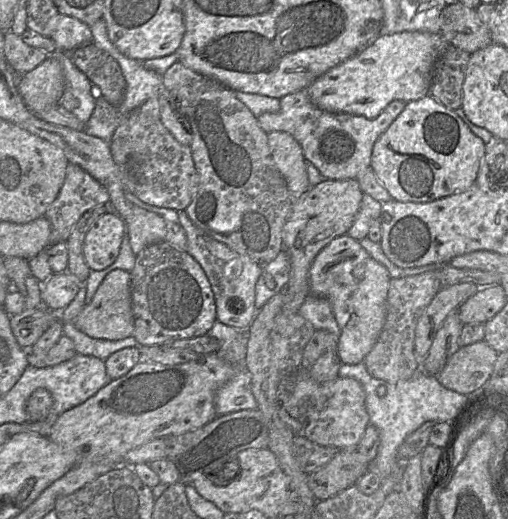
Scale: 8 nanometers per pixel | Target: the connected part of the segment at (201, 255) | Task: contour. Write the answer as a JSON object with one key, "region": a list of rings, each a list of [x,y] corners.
{"region":[[[185,210],[177,211],[177,213],[187,238],[186,252],[199,263],[211,285],[217,320],[225,325],[246,331],[258,310],[255,305],[255,285],[262,274],[261,264],[209,236],[190,220]]]}

